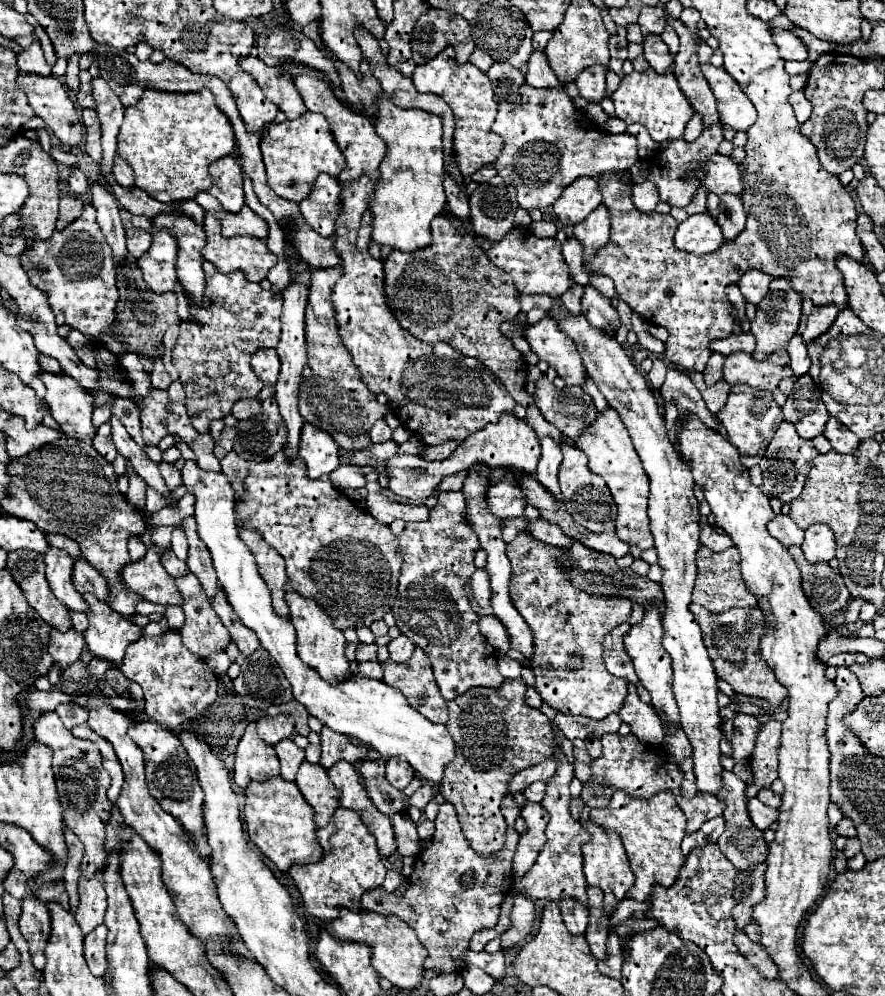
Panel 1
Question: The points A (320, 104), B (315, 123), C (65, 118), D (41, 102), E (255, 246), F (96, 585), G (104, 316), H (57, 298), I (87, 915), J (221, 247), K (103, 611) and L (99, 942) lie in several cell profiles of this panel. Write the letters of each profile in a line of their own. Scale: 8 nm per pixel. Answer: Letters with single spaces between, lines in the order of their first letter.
A
B
C D
E J
F
G H
I
K
L

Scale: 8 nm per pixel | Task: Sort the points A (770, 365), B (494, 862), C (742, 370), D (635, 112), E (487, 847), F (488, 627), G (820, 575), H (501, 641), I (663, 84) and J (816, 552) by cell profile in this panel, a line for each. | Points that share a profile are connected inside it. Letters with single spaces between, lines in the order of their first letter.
A C
B
D I
E
F H
G
J

